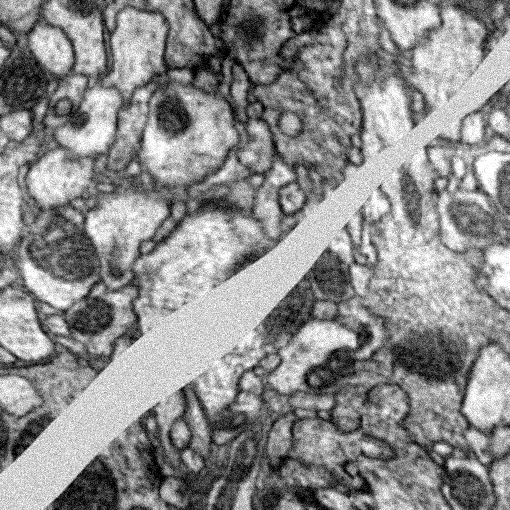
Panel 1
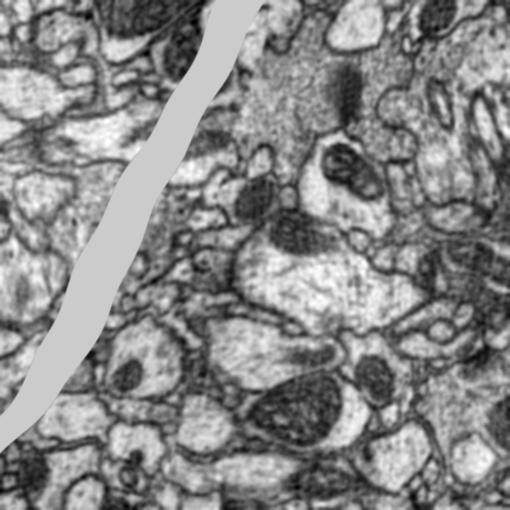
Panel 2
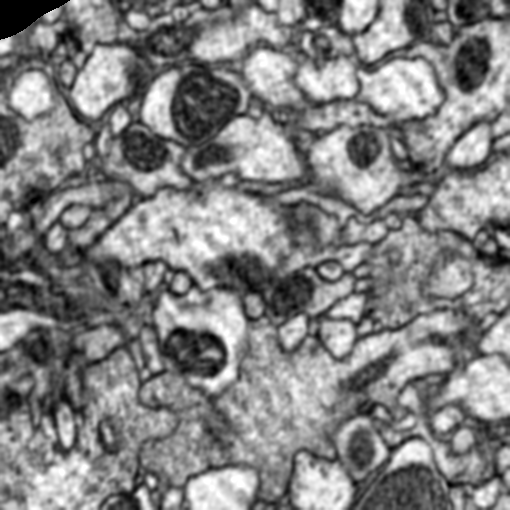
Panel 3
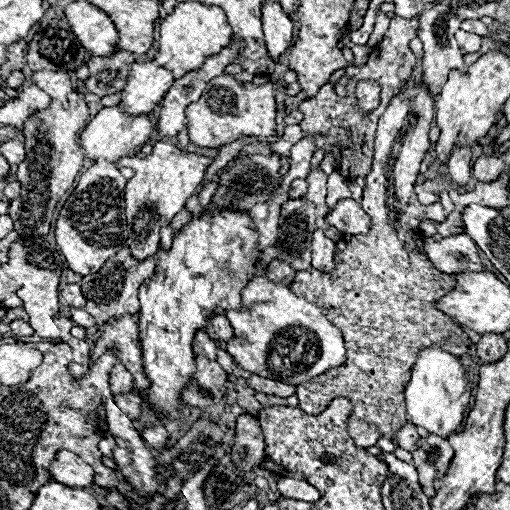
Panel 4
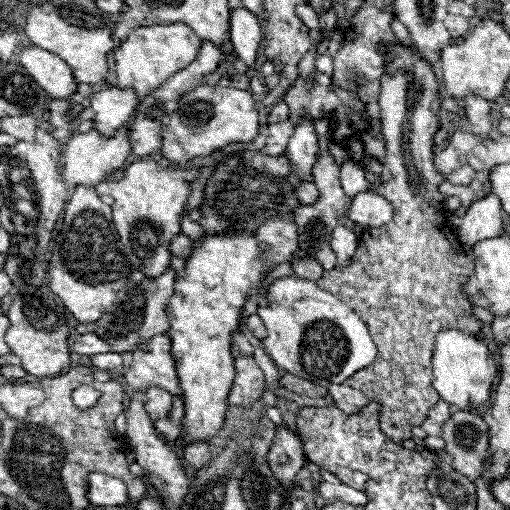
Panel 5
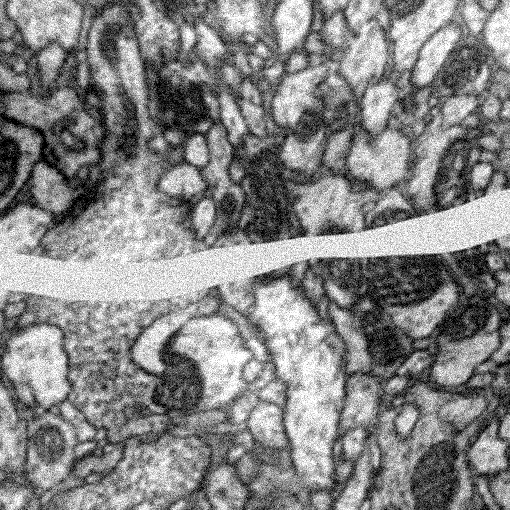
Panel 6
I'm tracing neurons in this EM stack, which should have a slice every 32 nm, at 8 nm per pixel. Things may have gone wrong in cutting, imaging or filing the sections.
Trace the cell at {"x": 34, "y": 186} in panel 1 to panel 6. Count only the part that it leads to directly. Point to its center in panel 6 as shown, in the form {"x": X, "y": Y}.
{"x": 384, "y": 158}

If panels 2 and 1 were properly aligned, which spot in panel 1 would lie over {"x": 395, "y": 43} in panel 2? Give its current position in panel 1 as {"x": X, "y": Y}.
{"x": 452, "y": 435}

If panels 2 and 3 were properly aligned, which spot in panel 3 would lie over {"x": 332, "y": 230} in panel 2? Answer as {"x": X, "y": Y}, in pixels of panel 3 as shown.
{"x": 205, "y": 284}

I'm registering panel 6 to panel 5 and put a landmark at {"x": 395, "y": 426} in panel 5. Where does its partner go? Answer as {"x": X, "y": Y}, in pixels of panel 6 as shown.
{"x": 122, "y": 428}

